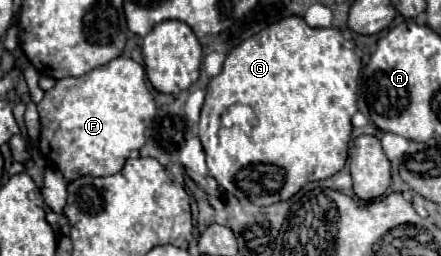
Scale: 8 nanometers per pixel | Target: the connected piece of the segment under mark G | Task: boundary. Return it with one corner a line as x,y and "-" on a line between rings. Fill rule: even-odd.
285,17
237,45
227,55
221,73
209,81
201,109
199,137
207,153
209,175
227,193
243,193
257,207
265,207
293,197
305,181
321,181
341,171
351,141
351,117
357,111
355,93
361,71
357,52
361,51
339,29
309,27
303,17

